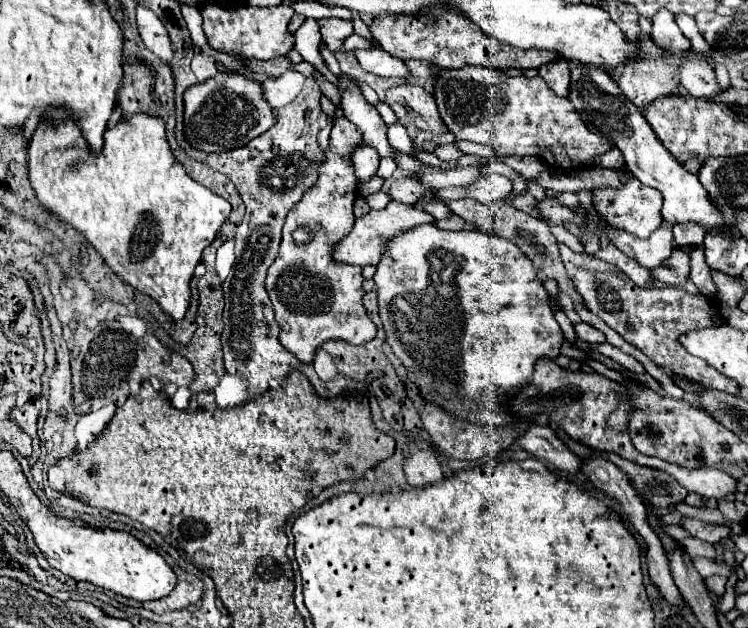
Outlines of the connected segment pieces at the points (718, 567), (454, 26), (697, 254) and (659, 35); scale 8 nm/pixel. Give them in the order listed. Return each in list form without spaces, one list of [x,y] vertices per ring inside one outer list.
[[[694,558],[693,565],[703,579],[713,575],[730,576],[731,568],[723,561],[715,563],[713,559],[707,558]]]
[[[449,4],[423,6],[419,14],[373,16],[373,24],[369,26],[369,30],[379,46],[391,56],[401,60],[427,60],[439,68],[451,70],[465,66],[487,66],[503,72],[509,68],[517,68],[515,62],[519,60],[519,50],[501,44],[493,36],[487,36],[475,22],[471,22]]]
[[[695,246],[695,250],[691,252],[691,282],[699,288],[699,292],[703,292],[703,296],[711,296],[711,300],[717,296],[717,288],[711,278],[711,268],[707,268],[705,264],[703,246]]]
[[[661,8],[659,12],[655,12],[655,16],[653,16],[651,40],[659,48],[665,48],[665,50],[671,50],[671,52],[683,52],[683,50],[691,48],[689,40],[677,28],[673,14],[667,12],[665,8]]]

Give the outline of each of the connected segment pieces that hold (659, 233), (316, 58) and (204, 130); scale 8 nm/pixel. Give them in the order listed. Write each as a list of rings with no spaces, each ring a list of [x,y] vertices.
[[[607,222],[603,226],[603,232],[605,232],[605,238],[615,248],[619,248],[625,256],[633,258],[637,264],[641,264],[647,270],[663,266],[673,252],[673,234],[667,224],[657,228],[647,240],[639,240],[629,232],[623,232]]]
[[[307,18],[305,24],[295,32],[295,50],[303,56],[305,62],[309,62],[311,66],[319,68],[319,72],[337,86],[337,76],[327,68],[325,60],[321,58],[319,52],[319,44],[321,44],[321,34],[319,34],[319,26],[315,18]]]
[[[219,72],[203,84],[187,88],[183,94],[185,112],[183,112],[183,132],[185,140],[201,152],[229,152],[245,146],[249,140],[267,132],[275,124],[275,116],[261,96],[259,82],[237,74],[237,72]]]

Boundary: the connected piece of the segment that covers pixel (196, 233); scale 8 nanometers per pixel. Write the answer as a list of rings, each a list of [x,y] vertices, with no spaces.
[[[51,110],[51,122],[53,124],[41,124],[29,144],[29,182],[37,200],[57,220],[81,232],[123,282],[157,300],[161,310],[173,320],[183,320],[191,302],[189,284],[195,266],[231,214],[231,204],[191,180],[183,166],[175,162],[165,140],[165,122],[161,118],[135,114],[127,122],[119,122],[113,130],[105,132],[105,144],[99,156],[87,152],[83,146],[77,148],[77,144],[87,142],[65,112]]]

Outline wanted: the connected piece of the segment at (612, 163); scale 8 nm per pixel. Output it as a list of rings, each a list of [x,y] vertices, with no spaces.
[[[609,150],[603,156],[599,156],[595,160],[595,164],[603,166],[603,168],[625,168],[625,158],[619,150]]]

